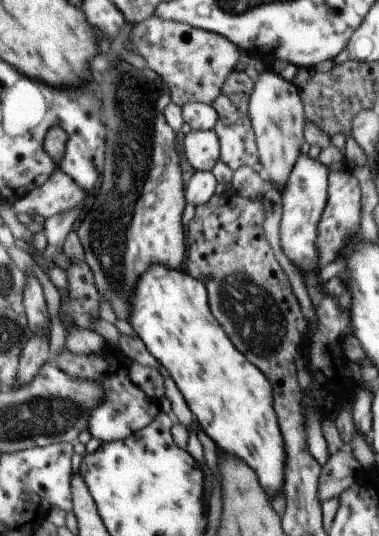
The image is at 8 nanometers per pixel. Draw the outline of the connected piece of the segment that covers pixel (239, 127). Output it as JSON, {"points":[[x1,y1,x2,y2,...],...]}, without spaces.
{"points":[[234,70,226,77,219,95,210,104,217,114,217,121,212,130,219,140,219,160,232,171,241,166,251,167,259,162,253,128,247,111,252,89,253,81,244,72]]}

